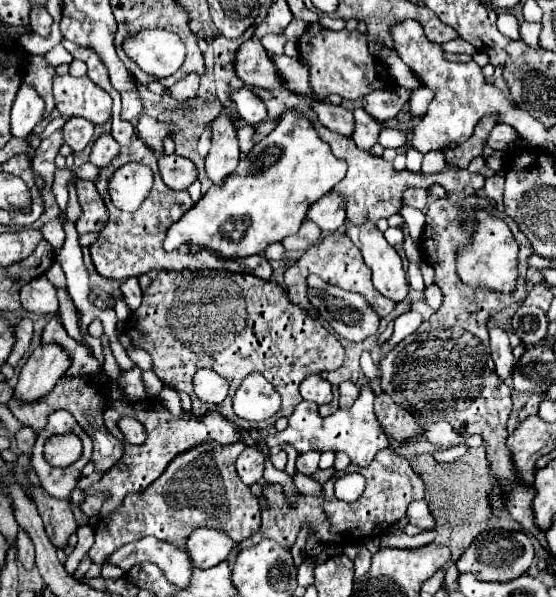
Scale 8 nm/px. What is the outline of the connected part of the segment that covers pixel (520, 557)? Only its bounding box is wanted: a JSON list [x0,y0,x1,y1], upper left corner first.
[456,529,534,581]

